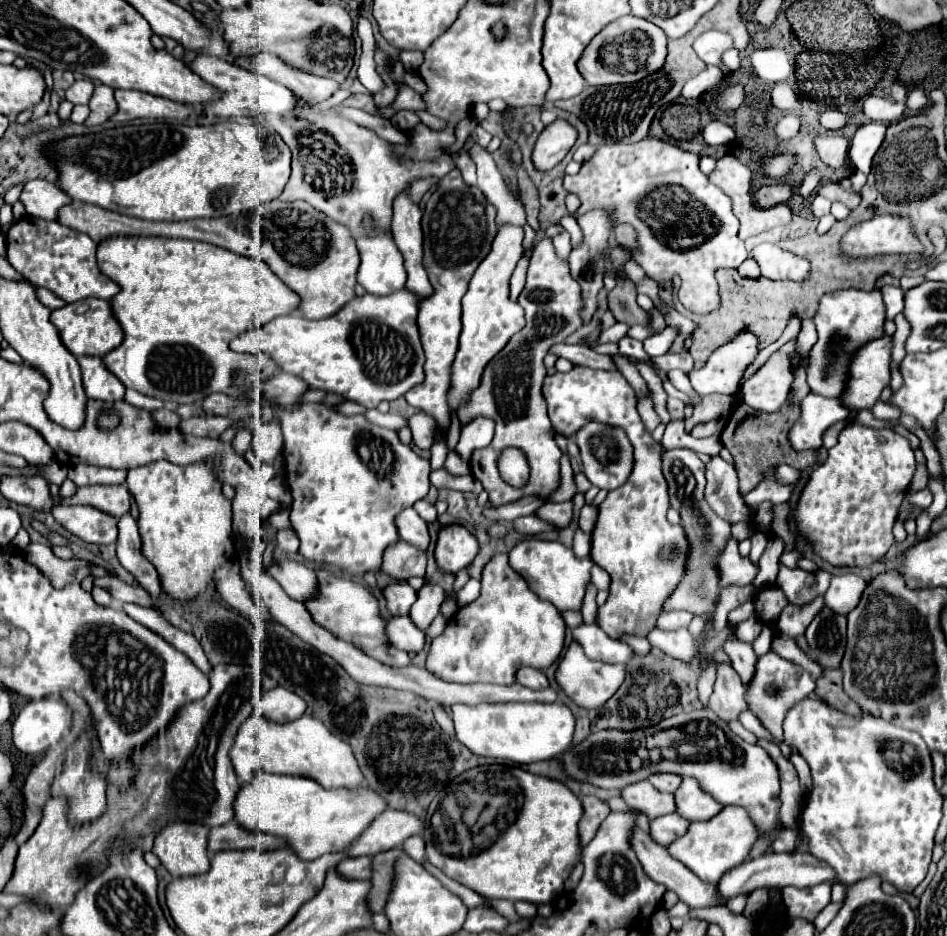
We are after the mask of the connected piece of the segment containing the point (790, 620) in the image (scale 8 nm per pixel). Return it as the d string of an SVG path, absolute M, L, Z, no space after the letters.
M823 594L817 596L815 600L811 600L809 604L803 604L803 606L795 606L795 604L789 604L781 618L777 620L777 632L783 636L783 638L797 638L805 632L805 628L809 626L811 618L823 608Z

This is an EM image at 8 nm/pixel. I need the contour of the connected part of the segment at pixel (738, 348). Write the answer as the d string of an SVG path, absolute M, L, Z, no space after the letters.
M739 332L731 342L711 354L707 364L699 370L691 370L691 386L697 394L733 394L739 388L739 380L745 368L757 356L757 336L751 332Z

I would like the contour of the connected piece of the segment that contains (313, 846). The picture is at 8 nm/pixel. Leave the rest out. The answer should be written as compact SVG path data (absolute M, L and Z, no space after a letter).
M259 772L251 784L241 784L235 798L235 820L247 830L287 838L289 848L293 848L299 858L315 860L329 852L345 852L385 808L387 800L379 798L367 784L355 790L325 790L311 778Z

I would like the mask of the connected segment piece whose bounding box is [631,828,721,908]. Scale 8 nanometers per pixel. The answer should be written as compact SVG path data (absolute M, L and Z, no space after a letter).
M641 828L635 830L633 838L631 838L633 850L639 858L639 862L643 864L643 870L647 872L647 876L651 876L655 882L665 884L667 890L673 890L679 894L679 898L689 906L689 908L713 908L719 906L721 900L717 896L717 888L713 884L703 882L701 878L697 878L687 866L683 866L679 860L675 860L671 854L667 854L667 850L663 846L659 846L647 832L643 832Z

